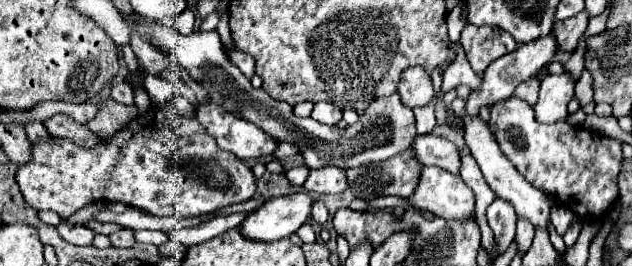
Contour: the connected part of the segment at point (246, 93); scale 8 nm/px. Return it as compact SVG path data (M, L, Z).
M143 23L137 27L145 39L149 39L153 45L161 47L163 51L171 51L177 55L179 65L189 71L189 75L199 81L209 99L213 103L221 103L225 111L237 111L243 119L249 119L257 123L265 133L273 135L277 141L295 141L301 145L299 153L303 155L303 163L309 169L325 167L325 165L335 165L341 169L349 167L359 167L361 163L379 163L379 159L389 159L401 151L411 151L413 139L415 139L415 117L413 109L401 103L399 93L395 91L389 97L379 97L365 109L363 115L359 115L359 121L355 125L347 125L345 129L329 127L323 123L317 123L311 117L295 117L293 109L287 103L277 103L275 99L269 99L265 91L255 89L251 81L233 65L229 65L229 59L223 51L223 43L219 39L217 31L195 31L187 37L179 35L171 27L163 27L159 23Z

